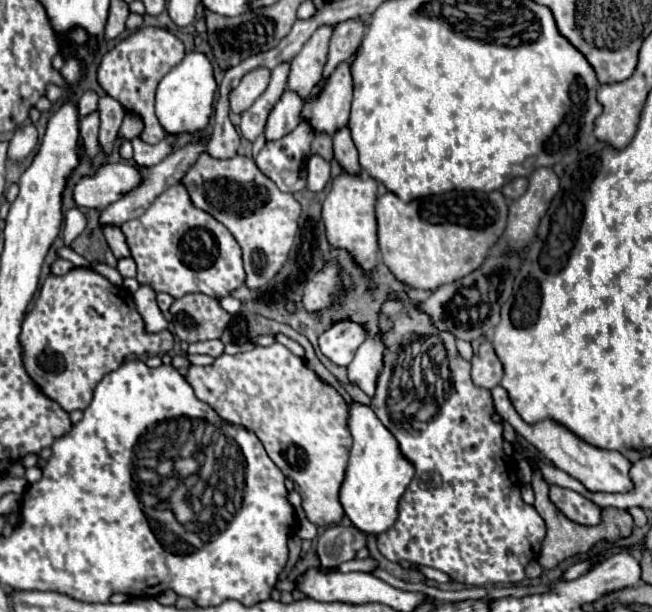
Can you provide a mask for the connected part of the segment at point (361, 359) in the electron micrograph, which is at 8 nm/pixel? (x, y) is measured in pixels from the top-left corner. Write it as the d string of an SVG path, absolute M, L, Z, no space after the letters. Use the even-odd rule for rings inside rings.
M367 337L357 349L355 359L347 365L349 381L369 397L375 395L375 379L383 367L383 351L385 347L377 337Z

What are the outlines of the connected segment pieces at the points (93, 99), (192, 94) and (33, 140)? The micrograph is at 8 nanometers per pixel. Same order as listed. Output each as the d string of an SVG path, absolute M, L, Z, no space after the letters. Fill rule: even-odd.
M85 91L79 99L79 115L85 117L85 115L93 113L97 109L97 101L99 101L99 97L95 91Z
M191 51L185 53L183 61L173 67L157 85L155 93L155 109L157 119L165 127L167 133L195 133L207 127L209 117L213 113L213 99L215 99L217 83L213 75L213 65L207 55Z
M27 123L19 127L13 133L13 139L9 141L9 159L11 161L23 161L37 145L37 129L33 123Z

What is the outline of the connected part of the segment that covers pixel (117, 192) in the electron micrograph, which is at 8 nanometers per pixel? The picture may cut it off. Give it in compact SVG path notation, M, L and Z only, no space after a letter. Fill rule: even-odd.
M103 163L93 175L81 177L73 187L77 207L103 211L141 183L141 171L131 163Z

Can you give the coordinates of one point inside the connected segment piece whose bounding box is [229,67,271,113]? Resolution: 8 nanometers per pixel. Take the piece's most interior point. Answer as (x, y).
(255, 82)

